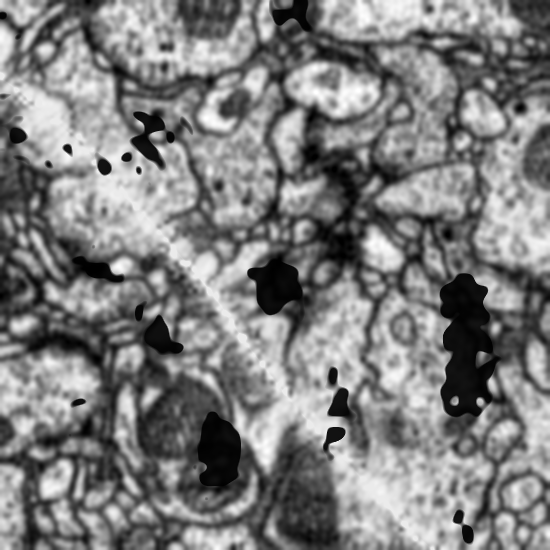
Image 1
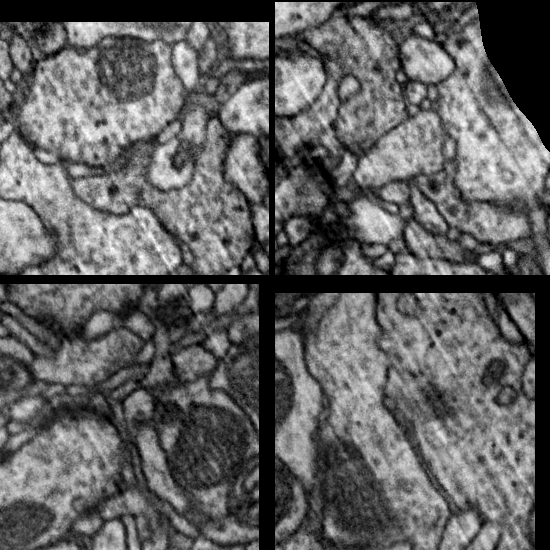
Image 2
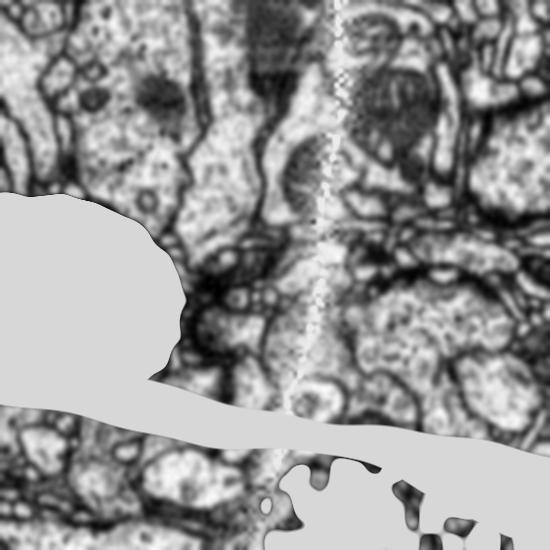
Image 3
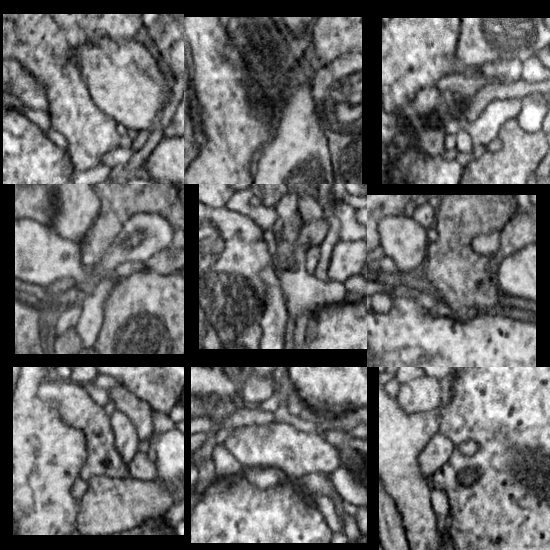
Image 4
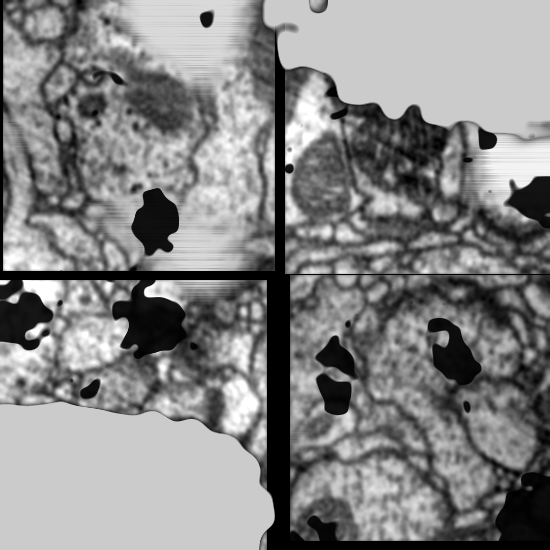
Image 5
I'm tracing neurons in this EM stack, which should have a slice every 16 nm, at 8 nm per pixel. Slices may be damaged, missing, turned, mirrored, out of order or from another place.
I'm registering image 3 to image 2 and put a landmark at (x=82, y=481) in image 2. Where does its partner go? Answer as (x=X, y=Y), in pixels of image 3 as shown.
(x=519, y=145)

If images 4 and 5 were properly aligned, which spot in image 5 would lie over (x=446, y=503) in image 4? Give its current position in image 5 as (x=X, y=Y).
(x=70, y=132)

